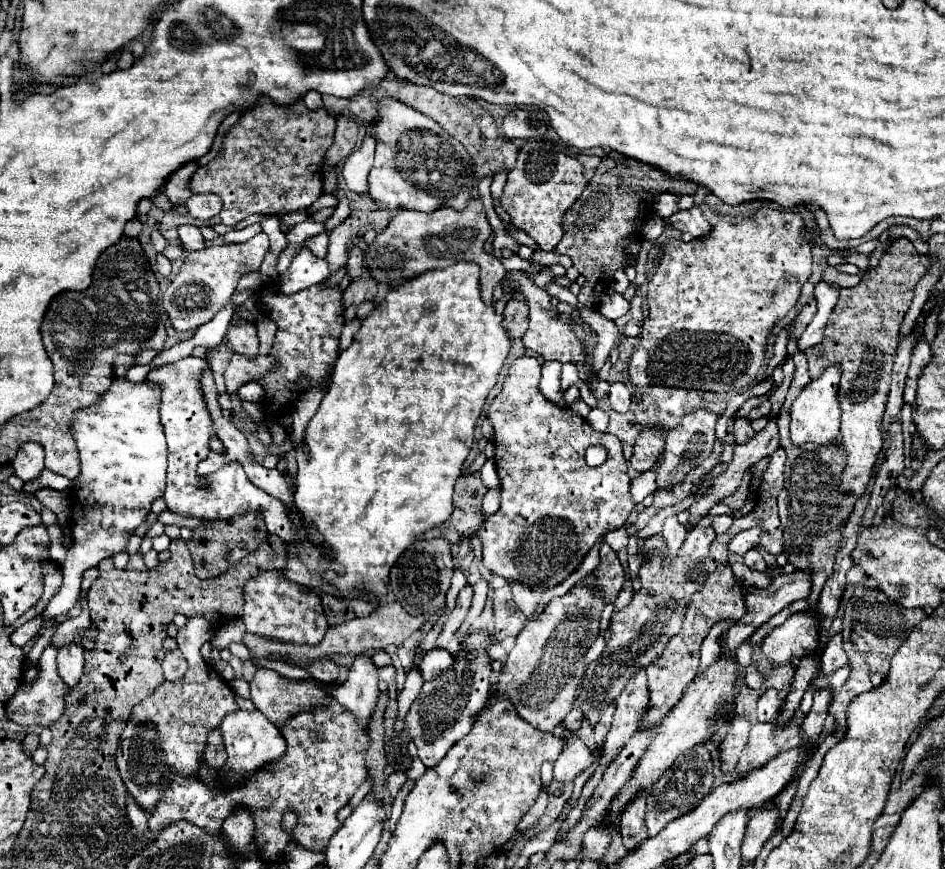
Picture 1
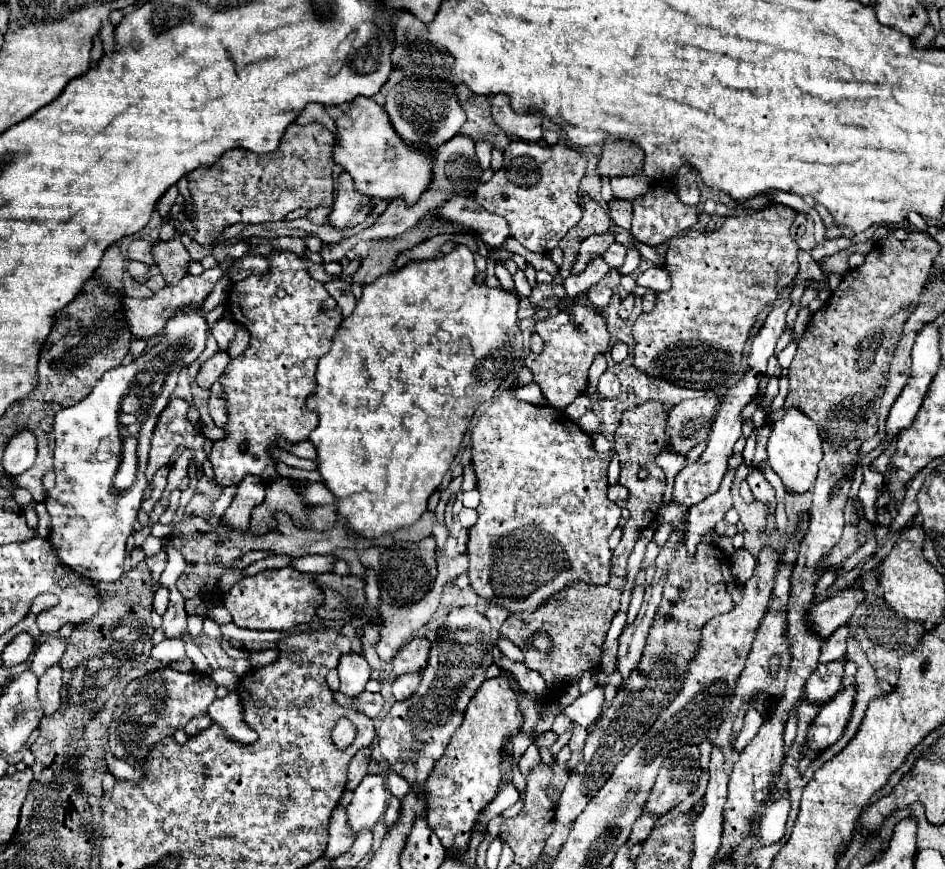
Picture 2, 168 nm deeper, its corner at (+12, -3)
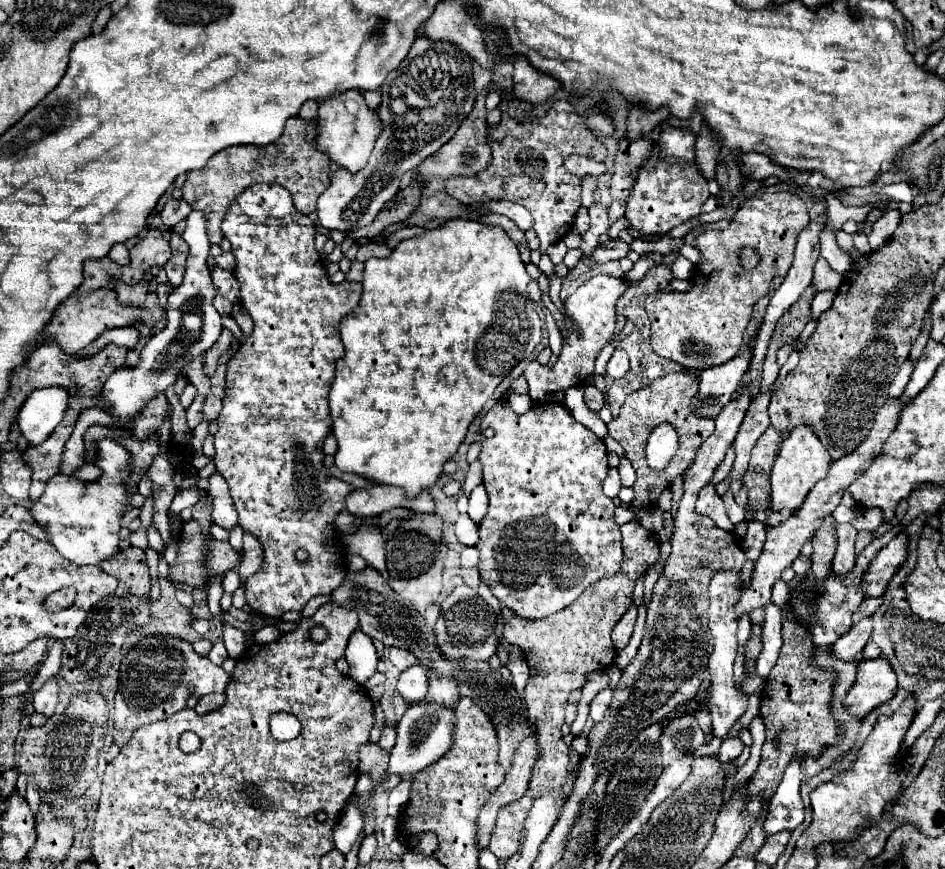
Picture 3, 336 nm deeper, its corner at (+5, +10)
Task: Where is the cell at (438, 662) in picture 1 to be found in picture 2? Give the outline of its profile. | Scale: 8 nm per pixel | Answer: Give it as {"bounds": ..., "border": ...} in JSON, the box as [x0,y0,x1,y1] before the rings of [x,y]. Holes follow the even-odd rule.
{"bounds":[393,674,421,700],"border":[[[403,674],[393,682],[393,694],[397,700],[407,700],[419,686],[421,674]]]}

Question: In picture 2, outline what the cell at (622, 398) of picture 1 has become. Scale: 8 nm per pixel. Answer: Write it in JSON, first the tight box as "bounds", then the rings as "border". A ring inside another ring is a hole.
{"bounds":[597,370,619,398],"border":[[[613,370],[603,372],[603,376],[599,378],[599,384],[597,384],[597,390],[605,398],[619,396],[619,378],[613,374]]]}

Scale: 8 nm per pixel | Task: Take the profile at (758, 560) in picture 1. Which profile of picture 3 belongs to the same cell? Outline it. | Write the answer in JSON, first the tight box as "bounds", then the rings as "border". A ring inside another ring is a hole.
{"bounds":[742,521,766,561],"border":[[[750,521],[748,533],[746,533],[744,543],[742,543],[742,551],[744,551],[746,559],[756,561],[758,555],[762,553],[764,541],[766,541],[766,527],[760,521]]]}

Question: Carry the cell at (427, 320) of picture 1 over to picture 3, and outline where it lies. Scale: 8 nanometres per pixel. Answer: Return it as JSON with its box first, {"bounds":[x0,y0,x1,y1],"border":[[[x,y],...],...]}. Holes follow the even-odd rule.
{"bounds":[330,219,542,499],"border":[[[454,219],[444,223],[440,229],[426,231],[422,237],[404,239],[390,257],[368,259],[364,267],[364,279],[362,279],[362,287],[364,287],[362,299],[356,305],[356,309],[352,309],[352,313],[348,313],[348,317],[344,317],[344,321],[340,323],[340,335],[346,353],[342,359],[336,361],[336,377],[330,387],[332,435],[338,441],[338,451],[334,455],[336,467],[344,473],[360,475],[376,485],[398,485],[406,491],[408,499],[414,499],[424,489],[432,487],[438,481],[444,463],[452,459],[452,455],[458,451],[460,443],[464,441],[468,425],[480,413],[484,403],[494,395],[500,381],[508,377],[510,371],[522,359],[532,355],[532,351],[540,343],[542,327],[540,327],[540,317],[536,313],[536,307],[528,297],[528,289],[526,289],[528,281],[530,275],[526,273],[518,247],[512,243],[512,239],[508,239],[508,235],[500,227],[490,229],[488,225],[470,219]]]}

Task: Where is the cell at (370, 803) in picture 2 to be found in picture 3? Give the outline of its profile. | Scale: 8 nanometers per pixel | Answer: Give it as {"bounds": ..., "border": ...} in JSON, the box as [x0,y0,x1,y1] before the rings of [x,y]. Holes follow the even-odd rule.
{"bounds":[378,703,454,787],"border":[[[420,703],[420,705],[408,707],[404,717],[396,725],[398,739],[390,753],[388,771],[380,777],[378,785],[386,787],[388,775],[392,775],[392,773],[418,773],[424,767],[428,767],[430,763],[438,761],[452,745],[452,719],[454,719],[454,711],[444,709],[436,703]]]}

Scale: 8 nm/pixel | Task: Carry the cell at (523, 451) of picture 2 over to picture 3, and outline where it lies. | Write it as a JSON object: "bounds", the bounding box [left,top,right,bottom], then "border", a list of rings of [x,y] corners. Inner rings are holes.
{"bounds":[476,397,622,619],"border":[[[502,397],[482,417],[476,441],[482,443],[478,461],[484,467],[484,487],[490,499],[488,513],[478,525],[478,573],[504,607],[526,619],[546,617],[574,603],[598,579],[620,571],[622,545],[620,527],[614,521],[616,505],[602,493],[602,481],[610,469],[606,445],[576,421],[564,403],[534,401],[524,415],[516,415],[510,401]],[[488,427],[496,431],[492,439],[484,437],[484,429]]]}

